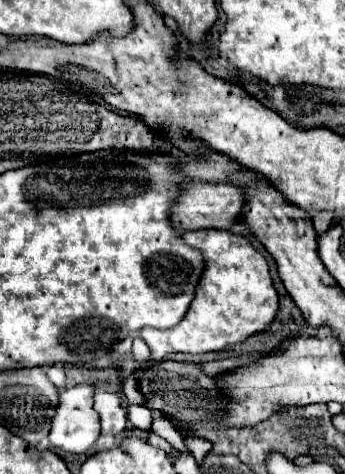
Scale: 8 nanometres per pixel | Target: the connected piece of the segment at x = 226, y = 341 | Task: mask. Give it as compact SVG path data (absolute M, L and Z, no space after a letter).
M200 230L184 232L182 238L204 254L206 268L200 278L200 286L196 286L196 298L192 300L192 306L180 324L168 330L140 330L140 338L152 350L152 360L162 360L172 352L206 354L244 342L252 334L266 330L274 322L280 308L270 266L246 236L226 230Z

